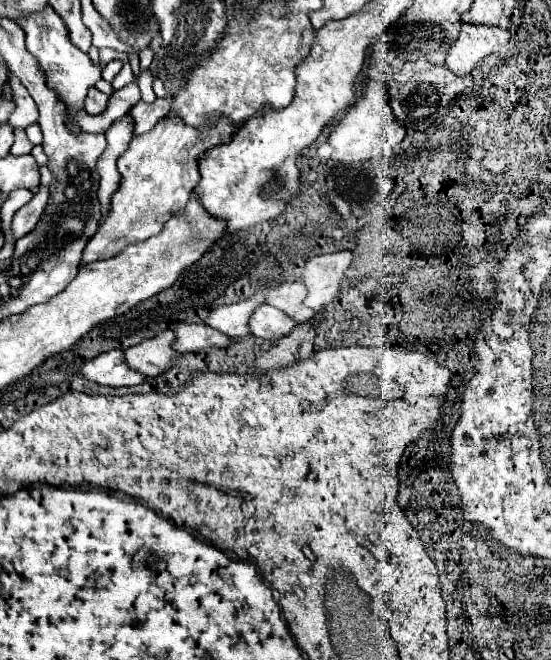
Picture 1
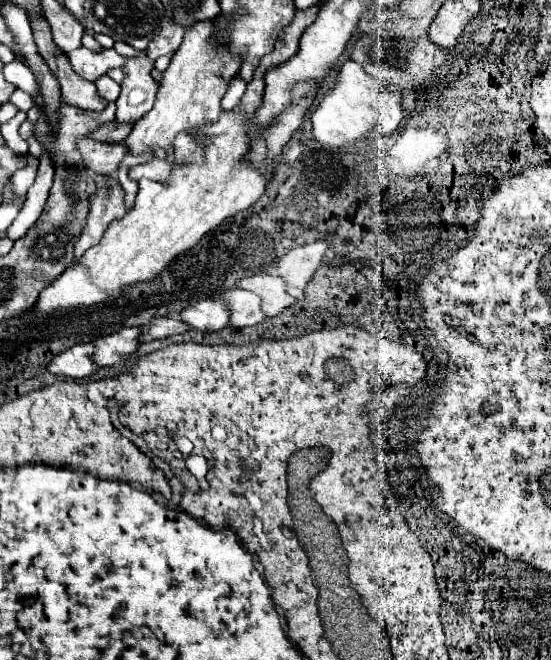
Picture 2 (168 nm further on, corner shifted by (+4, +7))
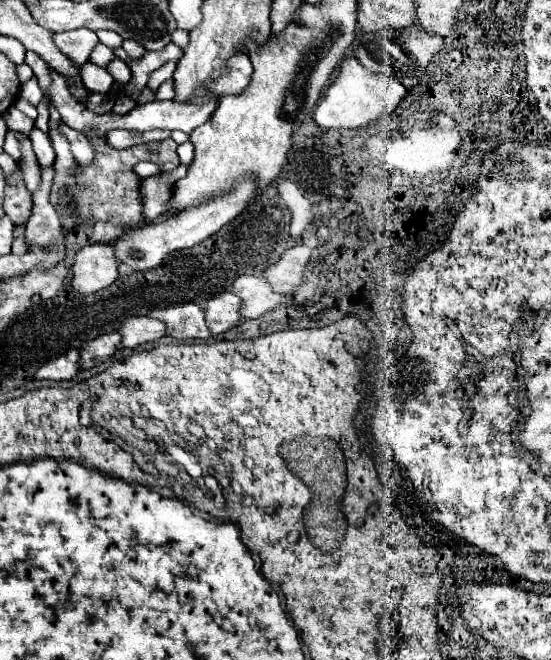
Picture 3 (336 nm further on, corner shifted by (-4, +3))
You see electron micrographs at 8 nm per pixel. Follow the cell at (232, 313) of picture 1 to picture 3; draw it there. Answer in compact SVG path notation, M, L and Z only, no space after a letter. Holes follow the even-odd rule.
M194 303L156 309L150 313L150 317L164 321L166 333L172 337L178 337L178 339L210 339L210 337L214 337L206 325L204 309Z

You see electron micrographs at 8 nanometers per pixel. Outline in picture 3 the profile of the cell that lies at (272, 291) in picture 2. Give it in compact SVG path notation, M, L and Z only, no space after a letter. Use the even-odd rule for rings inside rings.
M242 275L234 281L232 293L236 293L242 299L242 315L248 319L258 319L264 313L276 309L284 303L284 295L278 295L264 277L254 275Z

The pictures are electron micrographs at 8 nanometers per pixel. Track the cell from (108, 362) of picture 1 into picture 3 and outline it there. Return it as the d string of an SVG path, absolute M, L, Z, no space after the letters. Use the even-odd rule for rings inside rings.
M70 349L68 353L60 355L58 359L52 359L48 363L44 363L38 371L36 371L36 379L50 379L50 381L70 381L78 375L80 371L80 351L78 349Z

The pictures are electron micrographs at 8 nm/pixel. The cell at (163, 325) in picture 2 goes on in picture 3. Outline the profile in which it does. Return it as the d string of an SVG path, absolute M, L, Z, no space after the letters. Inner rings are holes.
M130 317L126 319L126 323L118 329L118 333L122 333L122 343L120 349L134 349L142 343L148 341L156 341L160 337L164 337L164 323L152 319L152 317Z

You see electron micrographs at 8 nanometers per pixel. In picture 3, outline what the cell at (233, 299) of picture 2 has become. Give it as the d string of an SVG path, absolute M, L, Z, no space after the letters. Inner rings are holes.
M226 291L226 293L210 299L208 307L206 307L206 319L208 319L208 327L214 335L226 333L228 329L236 327L244 319L240 313L240 297Z

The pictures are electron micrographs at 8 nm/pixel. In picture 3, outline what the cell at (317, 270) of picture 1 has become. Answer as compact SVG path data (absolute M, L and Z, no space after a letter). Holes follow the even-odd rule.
M296 245L284 251L280 261L264 271L264 277L270 281L276 293L288 295L304 281L304 271L308 267L310 257L312 257L312 249L308 245Z

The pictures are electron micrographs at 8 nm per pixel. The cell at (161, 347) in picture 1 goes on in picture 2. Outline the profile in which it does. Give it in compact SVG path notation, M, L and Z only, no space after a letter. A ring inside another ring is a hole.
M130 327L130 329L120 329L118 333L112 333L106 337L98 337L96 341L92 341L96 347L92 361L100 367L120 363L124 359L124 355L130 355L138 349L138 345L140 345L138 335L140 335L140 329Z

